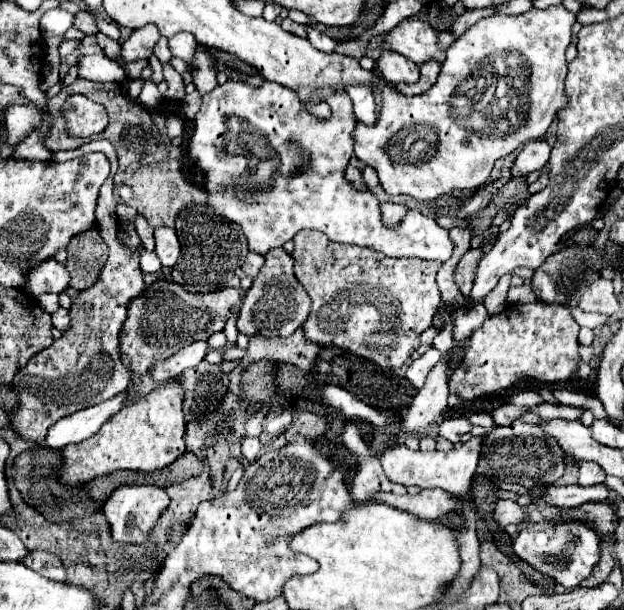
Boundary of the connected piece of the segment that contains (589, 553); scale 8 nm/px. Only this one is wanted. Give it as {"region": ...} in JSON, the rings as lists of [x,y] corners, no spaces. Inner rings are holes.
{"region":[[[547,521],[527,525],[527,529],[519,533],[513,549],[531,567],[553,577],[567,589],[573,589],[579,585],[579,581],[587,579],[593,567],[599,563],[599,539],[595,531],[585,527],[583,523],[567,523],[559,529],[553,529],[553,525],[549,525]]]}

